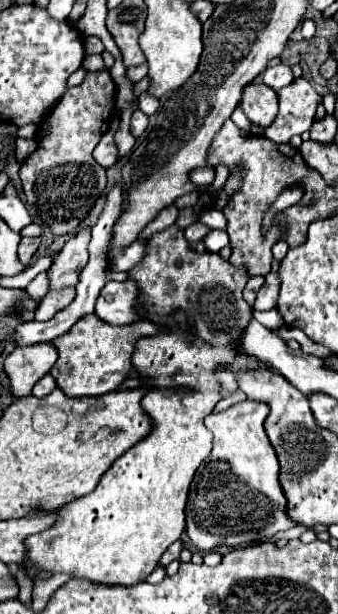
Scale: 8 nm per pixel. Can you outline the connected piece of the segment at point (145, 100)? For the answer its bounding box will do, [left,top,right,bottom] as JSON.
[139,91,160,115]

